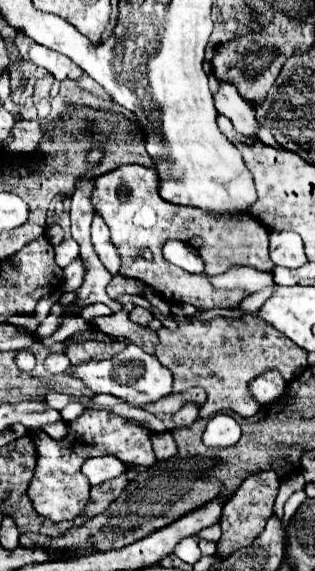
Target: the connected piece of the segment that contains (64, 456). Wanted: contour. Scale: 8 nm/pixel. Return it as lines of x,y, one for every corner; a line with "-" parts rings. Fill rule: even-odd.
85,409
81,416
67,424
67,436
61,440
53,440
39,430
29,430
35,448
37,448
37,468
33,480
29,484
29,498
33,508
53,520
71,520
75,518
83,506
87,504
87,478
81,472
81,464
85,458
111,454
117,456
123,464
137,464
137,466
153,466
155,456
149,442
149,430
137,424
127,422
125,418
107,412
107,410

